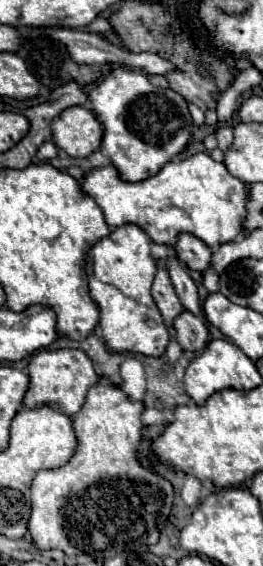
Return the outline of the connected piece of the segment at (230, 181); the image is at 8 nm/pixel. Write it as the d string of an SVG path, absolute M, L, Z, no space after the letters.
M195 153L181 161L169 161L157 175L139 183L129 183L119 177L119 171L109 165L93 169L83 179L83 191L101 207L109 227L135 223L155 241L173 245L179 233L193 233L209 247L223 245L243 233L247 215L247 185L233 177L225 163L213 161L207 153Z

